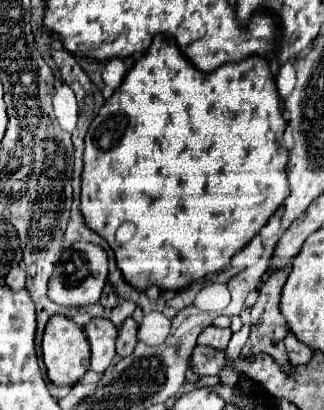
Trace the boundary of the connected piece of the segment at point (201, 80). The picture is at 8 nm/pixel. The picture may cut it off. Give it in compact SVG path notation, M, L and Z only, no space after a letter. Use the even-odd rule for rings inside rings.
M156 35L150 49L144 53L144 57L128 71L122 85L114 91L114 95L104 103L98 117L92 121L88 135L86 135L86 151L84 151L84 169L82 169L82 203L80 211L86 219L86 225L100 233L110 247L116 253L118 269L122 271L124 279L132 283L138 289L148 289L150 285L158 285L162 291L166 289L182 289L194 281L202 281L212 273L222 271L228 267L234 253L238 253L274 215L274 211L282 205L282 201L288 197L288 177L286 177L286 163L288 163L288 149L282 143L282 135L286 129L282 101L276 91L276 81L270 71L270 65L264 57L248 57L240 63L226 63L218 67L216 71L202 73L200 69L192 67L188 57L178 49L178 43L170 35ZM132 221L136 223L138 231L132 241L118 245L114 235L116 229L124 223Z

